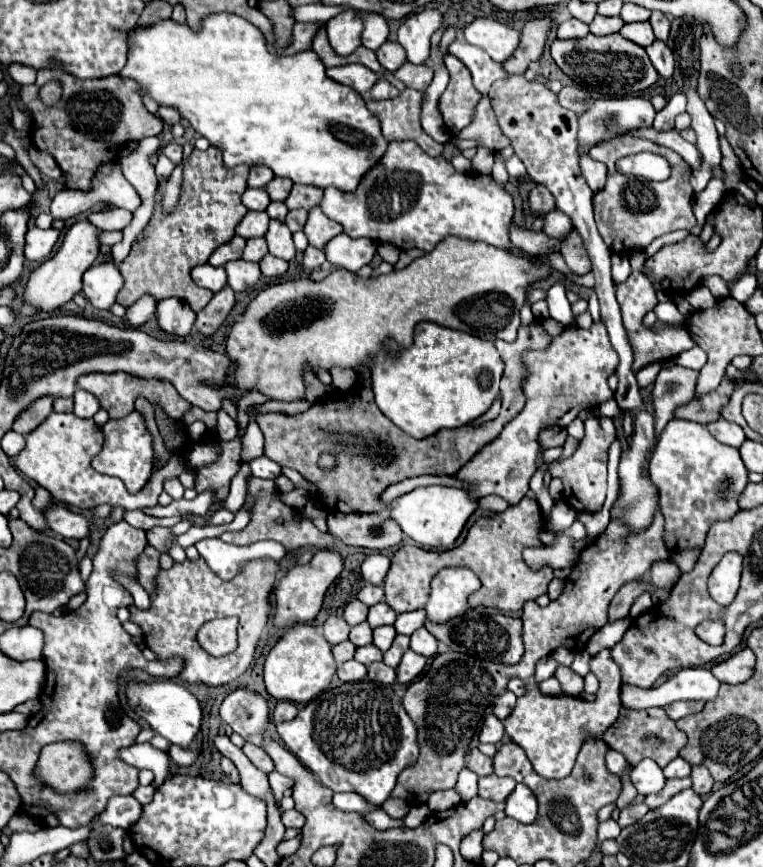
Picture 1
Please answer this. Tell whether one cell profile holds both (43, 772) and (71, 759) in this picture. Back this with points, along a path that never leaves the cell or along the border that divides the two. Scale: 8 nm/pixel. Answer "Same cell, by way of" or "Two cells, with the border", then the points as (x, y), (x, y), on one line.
Same cell, by way of (60, 771)

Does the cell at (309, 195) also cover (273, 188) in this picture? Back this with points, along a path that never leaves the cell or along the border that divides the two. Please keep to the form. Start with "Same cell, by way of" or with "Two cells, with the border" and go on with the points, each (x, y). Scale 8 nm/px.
Two cells, with the border (285, 202), (288, 199), (288, 196), (290, 195), (290, 192), (292, 191), (292, 188), (294, 187), (295, 183)

